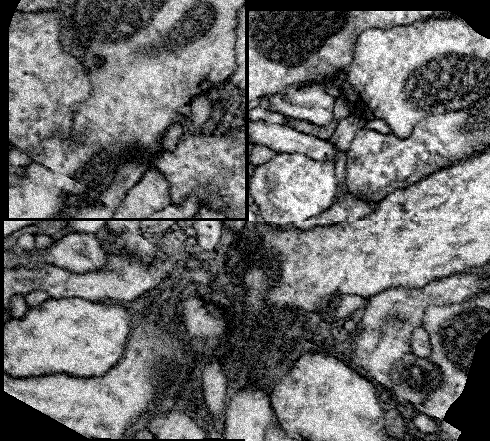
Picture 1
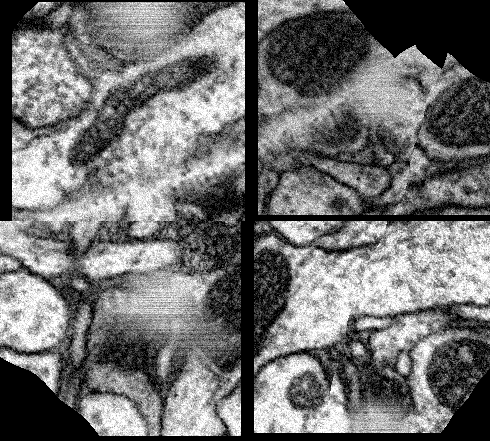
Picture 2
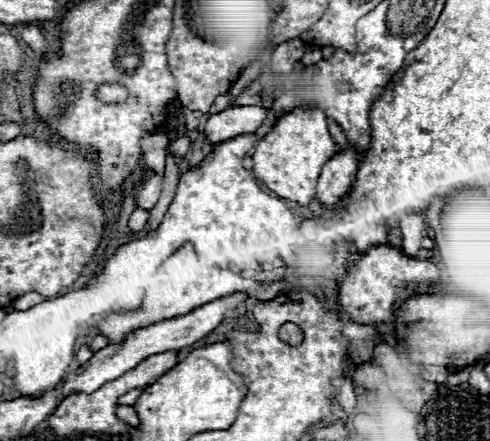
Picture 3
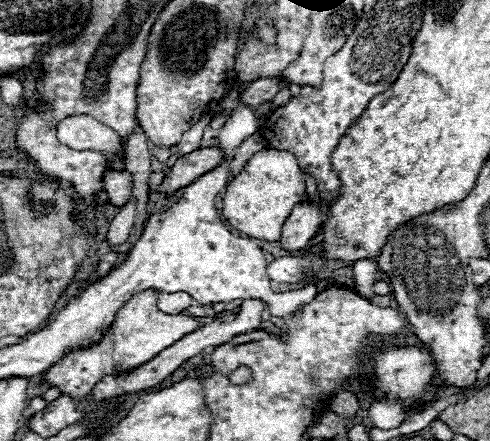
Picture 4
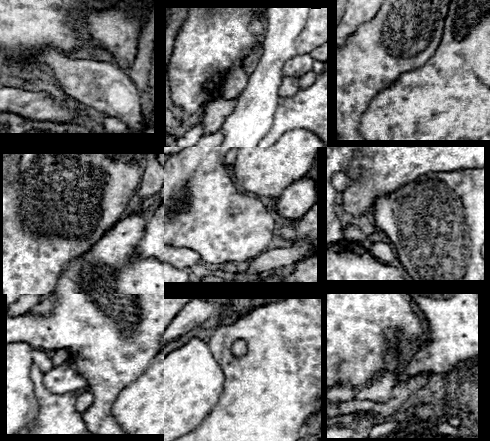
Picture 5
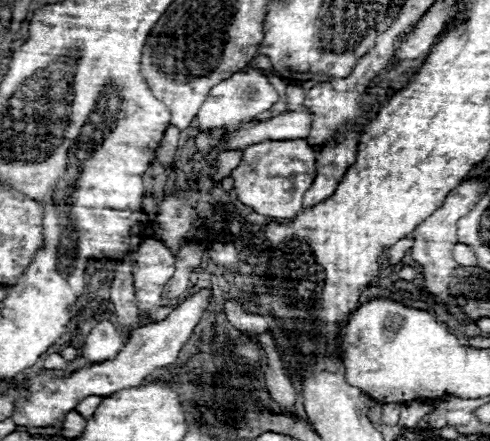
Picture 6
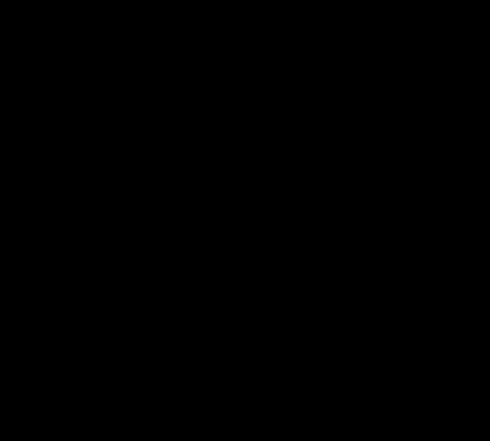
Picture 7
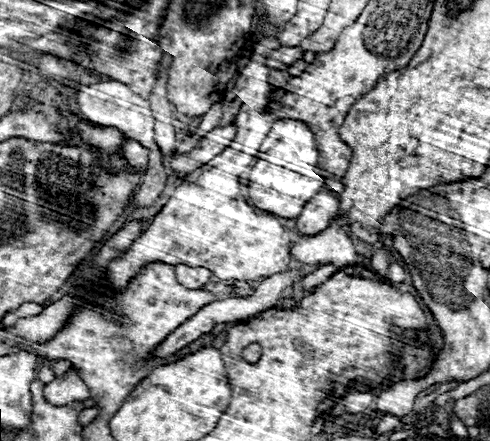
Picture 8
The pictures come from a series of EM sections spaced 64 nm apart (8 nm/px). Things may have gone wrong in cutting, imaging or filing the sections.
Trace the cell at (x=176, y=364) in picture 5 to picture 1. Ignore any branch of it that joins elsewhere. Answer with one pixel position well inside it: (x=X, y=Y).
(x=82, y=339)

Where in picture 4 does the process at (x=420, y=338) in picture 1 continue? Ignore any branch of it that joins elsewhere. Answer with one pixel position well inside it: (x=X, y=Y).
(x=484, y=270)

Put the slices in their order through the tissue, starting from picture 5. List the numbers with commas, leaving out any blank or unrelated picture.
5, 8, 4, 3, 1, 6, 2

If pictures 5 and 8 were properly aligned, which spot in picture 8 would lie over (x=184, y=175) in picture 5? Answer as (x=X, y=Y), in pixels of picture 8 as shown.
(x=201, y=192)

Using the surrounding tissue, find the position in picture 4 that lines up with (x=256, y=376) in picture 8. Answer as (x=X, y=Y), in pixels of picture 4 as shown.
(x=243, y=397)

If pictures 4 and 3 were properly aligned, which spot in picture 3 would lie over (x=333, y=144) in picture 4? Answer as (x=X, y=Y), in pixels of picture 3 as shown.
(x=365, y=102)

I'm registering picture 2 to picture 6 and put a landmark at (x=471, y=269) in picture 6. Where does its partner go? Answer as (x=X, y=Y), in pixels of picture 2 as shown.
(x=405, y=382)

